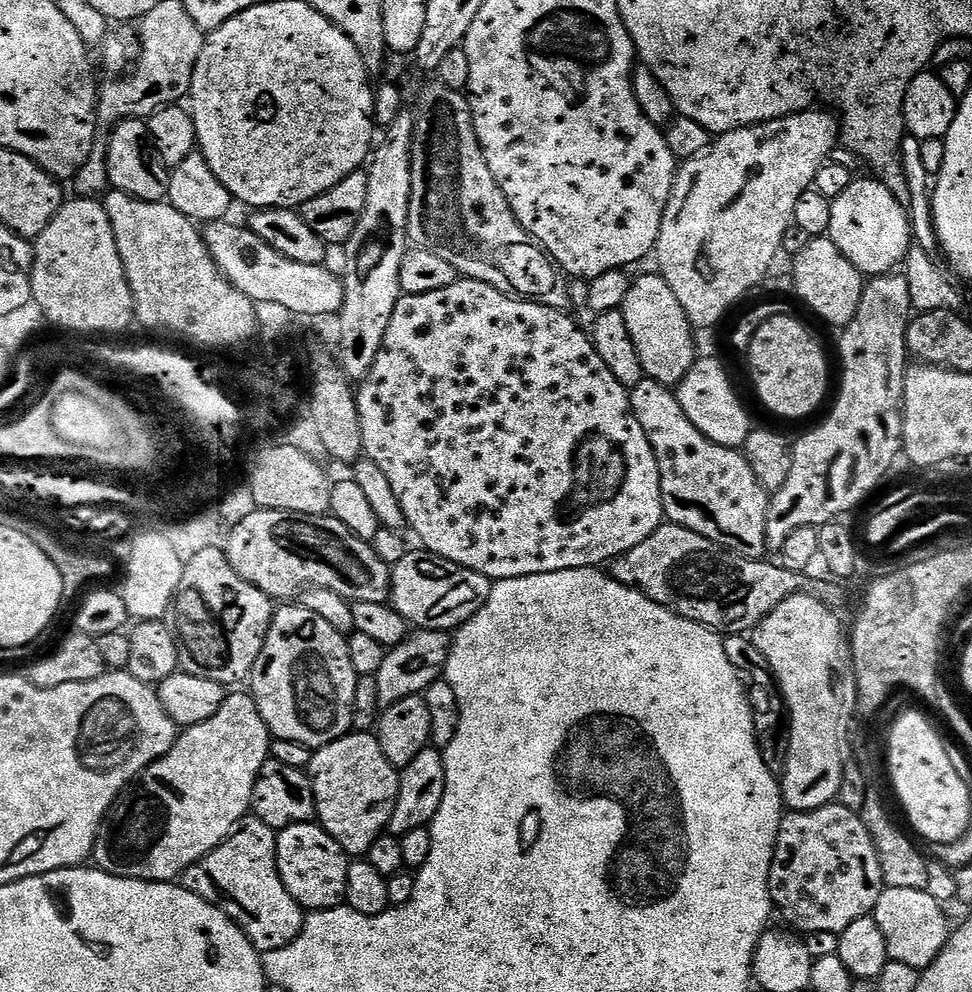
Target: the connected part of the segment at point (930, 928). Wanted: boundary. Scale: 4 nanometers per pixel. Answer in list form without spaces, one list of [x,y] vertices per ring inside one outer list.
[[[885,887],[878,898],[874,919],[878,922],[878,930],[882,930],[882,935],[886,938],[889,960],[906,962],[906,966],[921,970],[929,968],[944,949],[944,943],[950,935],[948,916],[944,910],[945,905],[936,901],[925,889],[902,890]]]

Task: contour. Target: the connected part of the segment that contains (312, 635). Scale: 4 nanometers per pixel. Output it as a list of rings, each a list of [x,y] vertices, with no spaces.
[[[280,606],[275,609],[272,624],[262,646],[262,654],[252,667],[250,694],[256,700],[258,710],[266,722],[269,733],[277,740],[289,740],[305,744],[310,749],[318,749],[347,736],[353,731],[352,711],[358,679],[354,662],[350,662],[350,650],[345,633],[334,630],[330,622],[318,618],[303,606]]]

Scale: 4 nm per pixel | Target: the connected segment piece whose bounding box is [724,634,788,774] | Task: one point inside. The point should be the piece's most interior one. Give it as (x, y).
(770, 723)

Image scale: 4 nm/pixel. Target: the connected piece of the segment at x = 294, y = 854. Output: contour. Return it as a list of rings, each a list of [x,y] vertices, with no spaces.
[[[319,823],[295,824],[279,829],[276,838],[276,861],[286,890],[290,890],[301,908],[338,908],[345,903],[346,874],[350,857]]]

